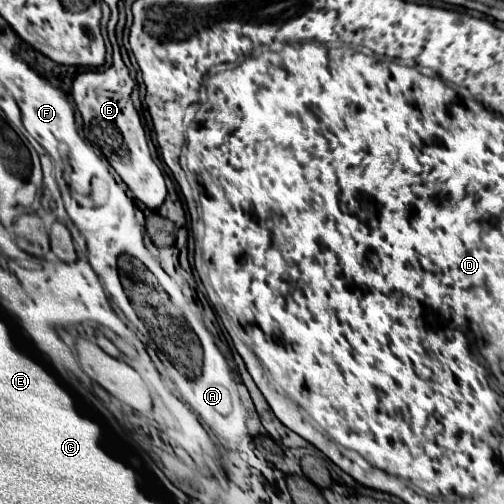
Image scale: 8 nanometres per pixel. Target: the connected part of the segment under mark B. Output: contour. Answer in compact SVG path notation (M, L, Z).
M114 27L114 35L108 33L108 38L112 45L112 67L106 69L106 71L86 71L86 73L80 73L76 79L74 79L74 85L72 85L72 97L76 101L76 107L82 115L82 129L84 129L84 139L88 143L94 143L98 145L98 149L102 151L102 155L106 157L106 161L110 163L110 167L120 175L120 179L126 183L126 187L132 191L132 195L142 201L146 205L146 209L158 209L164 199L166 199L166 183L164 183L164 173L162 169L152 161L150 157L150 149L148 149L148 143L146 143L146 133L144 133L144 127L140 123L140 115L138 111L134 109L132 105L132 99L130 99L130 93L134 89L134 81L130 79L128 75L128 69L124 65L122 59L120 45L118 44L116 37L116 27Z

